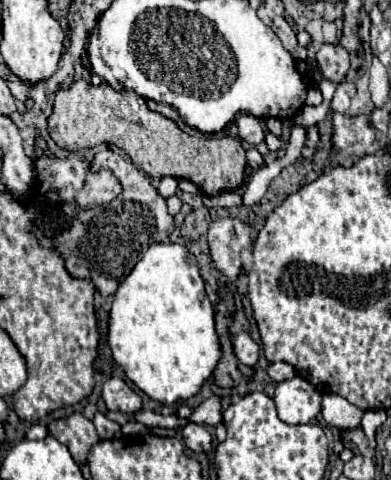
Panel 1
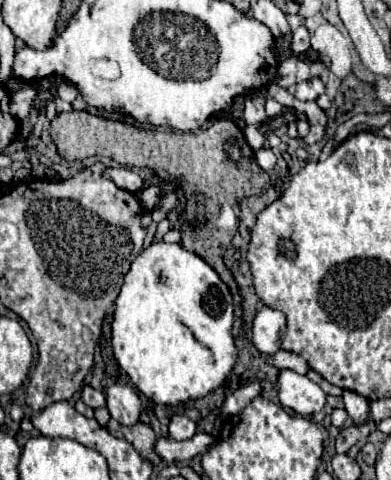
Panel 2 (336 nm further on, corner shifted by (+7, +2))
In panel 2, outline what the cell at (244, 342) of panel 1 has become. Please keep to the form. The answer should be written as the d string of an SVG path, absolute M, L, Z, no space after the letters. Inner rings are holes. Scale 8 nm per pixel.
M264 306L254 318L254 346L264 354L276 354L280 350L280 336L286 330L286 316L280 310Z

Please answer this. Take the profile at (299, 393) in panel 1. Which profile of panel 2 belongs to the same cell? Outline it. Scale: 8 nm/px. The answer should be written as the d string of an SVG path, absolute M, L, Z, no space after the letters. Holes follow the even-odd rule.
M280 370L278 384L282 406L294 410L296 414L310 416L320 412L326 404L326 392L308 376L296 374L292 370Z

